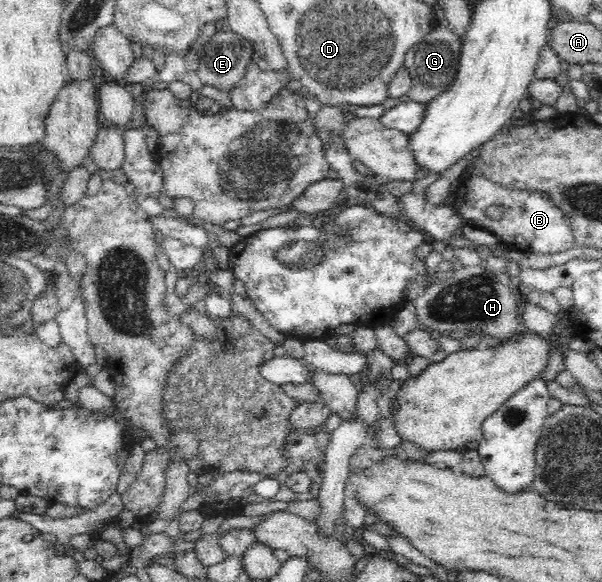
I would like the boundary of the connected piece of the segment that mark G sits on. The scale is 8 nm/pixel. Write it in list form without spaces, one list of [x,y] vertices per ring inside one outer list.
[[[445,22],[434,27],[427,37],[415,44],[406,53],[404,67],[409,70],[412,79],[408,96],[419,104],[429,104],[439,93],[447,91],[458,76],[460,49],[462,48],[461,35],[453,33]]]

